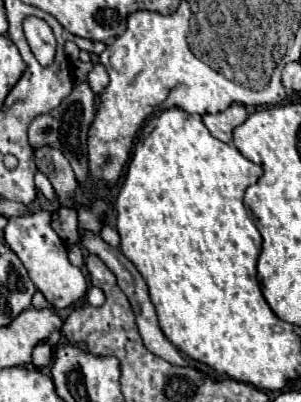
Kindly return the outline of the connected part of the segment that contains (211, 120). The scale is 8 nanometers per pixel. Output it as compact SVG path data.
M231 105L225 111L219 111L215 115L203 115L203 123L211 131L213 137L219 141L231 143L233 141L233 129L239 127L249 117L249 111L243 105Z

